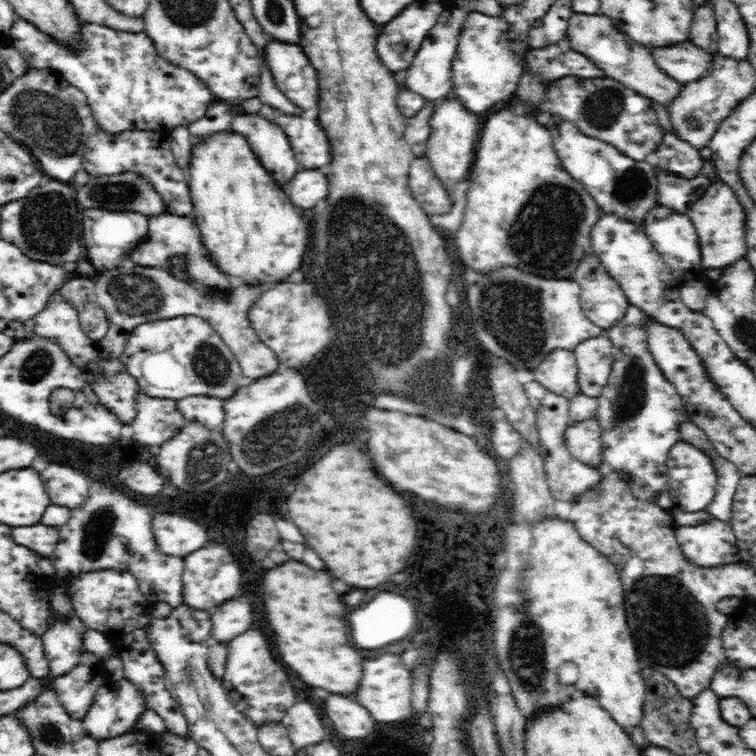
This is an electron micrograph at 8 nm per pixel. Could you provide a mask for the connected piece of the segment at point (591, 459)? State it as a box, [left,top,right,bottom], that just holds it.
[563,418,602,467]

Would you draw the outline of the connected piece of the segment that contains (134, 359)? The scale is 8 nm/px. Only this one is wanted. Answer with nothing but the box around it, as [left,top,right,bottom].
[119,316,252,400]

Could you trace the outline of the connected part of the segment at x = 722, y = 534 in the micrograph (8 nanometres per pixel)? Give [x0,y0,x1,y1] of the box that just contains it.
[675,518,740,568]

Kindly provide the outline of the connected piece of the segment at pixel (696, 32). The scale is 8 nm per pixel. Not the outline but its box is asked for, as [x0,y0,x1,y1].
[688,1,718,55]

